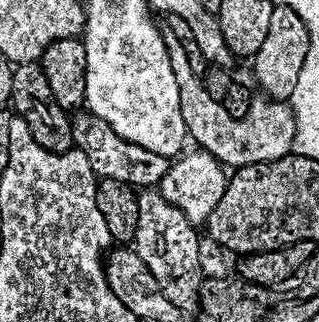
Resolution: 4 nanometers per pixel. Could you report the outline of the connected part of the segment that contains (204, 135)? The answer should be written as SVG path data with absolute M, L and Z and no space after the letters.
M166 32L164 43L168 48L175 81L179 86L179 109L182 112L185 131L198 148L207 150L217 161L231 169L271 162L292 152L297 124L292 108L286 102L257 97L242 120L232 119L221 101L211 98L200 76L191 70L191 63L187 62L187 53L180 46L179 39Z

